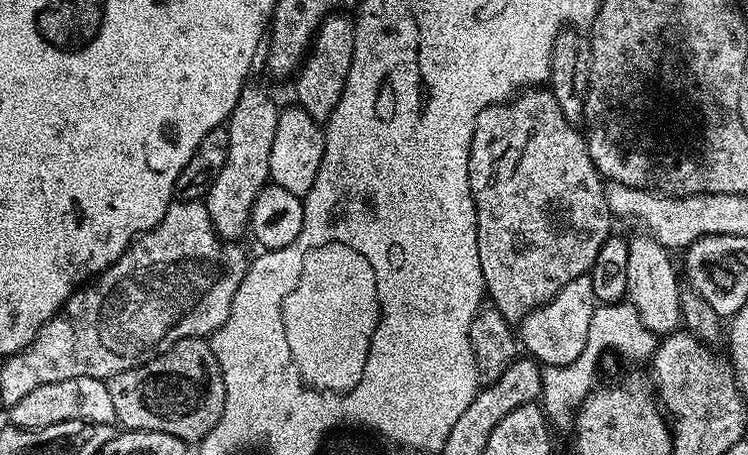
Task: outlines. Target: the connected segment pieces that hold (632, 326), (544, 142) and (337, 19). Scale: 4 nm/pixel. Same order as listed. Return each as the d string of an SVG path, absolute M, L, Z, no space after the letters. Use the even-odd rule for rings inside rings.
M630 302L618 304L600 304L590 318L590 334L586 334L586 346L574 362L566 365L549 364L542 371L542 407L545 416L553 425L569 427L574 409L597 387L596 371L600 368L600 359L604 352L617 352L628 360L647 361L656 351L657 333L651 332L642 322L635 306Z
M550 90L521 91L515 98L506 100L503 104L491 104L489 108L482 110L482 114L478 114L470 146L468 177L476 207L478 262L482 266L486 296L495 308L502 310L502 314L510 322L519 322L536 308L541 308L543 304L550 302L558 294L558 290L566 286L566 282L574 282L574 278L589 275L594 266L594 258L598 258L598 250L602 250L602 242L606 242L608 237L613 235L614 217L610 206L606 206L605 181L590 158L585 133L566 119L562 114L562 106L558 106L558 98L554 98Z
M333 14L327 16L316 32L316 39L295 73L296 100L295 103L310 118L327 122L334 114L338 102L342 98L342 90L346 86L346 74L350 74L350 62L354 58L354 34L356 25L353 17L348 14Z

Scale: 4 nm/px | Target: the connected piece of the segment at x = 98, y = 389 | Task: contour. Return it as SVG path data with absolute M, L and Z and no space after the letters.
M66 378L66 382L50 382L47 386L37 386L25 394L20 401L10 405L11 427L26 430L42 430L46 426L58 426L58 422L90 422L91 424L117 423L114 401L110 398L107 383L98 378Z

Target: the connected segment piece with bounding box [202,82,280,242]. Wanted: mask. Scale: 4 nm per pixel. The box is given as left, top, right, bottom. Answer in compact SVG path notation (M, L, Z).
M255 82L244 85L234 110L228 115L226 127L230 134L230 151L226 153L222 170L218 170L208 187L208 195L202 200L214 230L225 242L243 241L244 232L246 236L249 231L254 202L270 180L270 146L274 146L274 130L279 117L271 94Z

